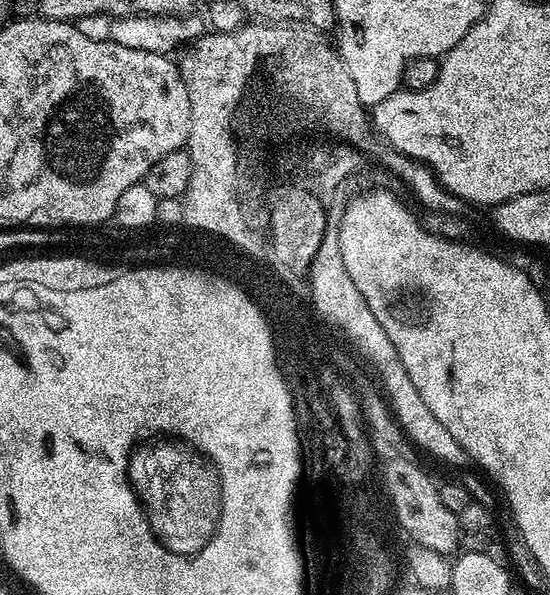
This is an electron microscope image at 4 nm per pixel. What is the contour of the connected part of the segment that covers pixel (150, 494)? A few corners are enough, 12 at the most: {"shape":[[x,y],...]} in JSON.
{"shape":[[180,441],[141,444],[128,479],[168,551],[220,520],[220,478]]}

